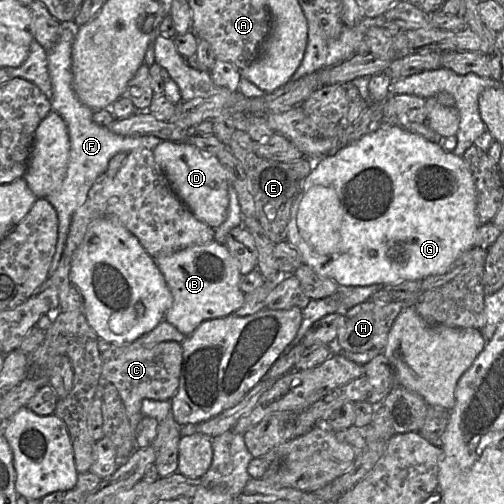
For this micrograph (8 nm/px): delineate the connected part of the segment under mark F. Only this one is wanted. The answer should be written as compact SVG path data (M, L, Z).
M73 20L61 22L59 38L53 48L47 51L48 71L52 84L51 109L64 120L70 140L68 166L62 184L57 191L45 197L55 208L58 216L58 239L48 270L48 278L55 273L59 265L74 212L85 203L91 187L98 177L106 172L110 159L118 153L128 154L136 149L152 151L161 142L155 136L120 136L112 133L107 127L93 122L94 112L79 101L73 89L72 46L77 29L78 26Z

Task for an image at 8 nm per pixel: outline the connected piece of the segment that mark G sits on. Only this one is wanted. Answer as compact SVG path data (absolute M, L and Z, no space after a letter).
M381 125L334 154L314 162L311 172L291 205L287 240L299 249L304 264L310 266L319 277L329 278L338 286L390 285L411 280L422 281L431 275L444 273L461 254L474 247L475 233L480 226L476 207L475 182L463 157L447 152L438 144L397 125Z

